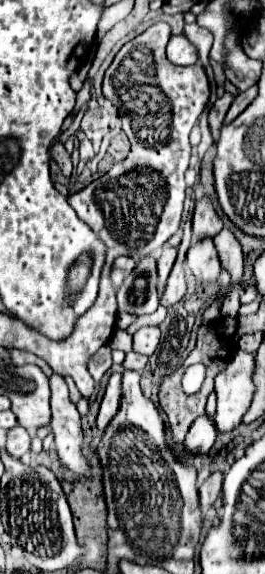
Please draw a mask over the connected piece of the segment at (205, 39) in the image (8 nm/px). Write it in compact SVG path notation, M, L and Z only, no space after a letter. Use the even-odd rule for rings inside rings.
M187 23L183 35L185 35L193 45L195 45L197 55L199 55L199 63L203 65L203 69L205 69L207 75L211 77L209 51L211 51L211 45L213 45L213 35L211 35L205 27L201 27L201 25L197 25L197 23Z

